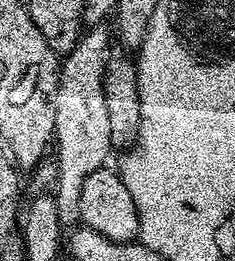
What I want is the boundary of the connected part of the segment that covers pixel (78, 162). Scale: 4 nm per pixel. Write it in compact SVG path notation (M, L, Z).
M104 25L88 27L75 44L75 48L71 48L71 52L64 55L59 66L61 75L59 76L59 92L55 92L55 128L53 129L55 150L57 146L57 155L55 155L57 163L55 197L59 208L59 216L62 223L65 224L73 224L80 219L79 195L83 193L83 180L87 180L87 176L91 176L91 172L102 169L108 163L105 161L109 158L109 152L114 149L111 140L110 121L107 120L107 105L104 99L104 72L106 62L111 57L111 51L109 51L111 34L110 31L108 34L105 29Z

